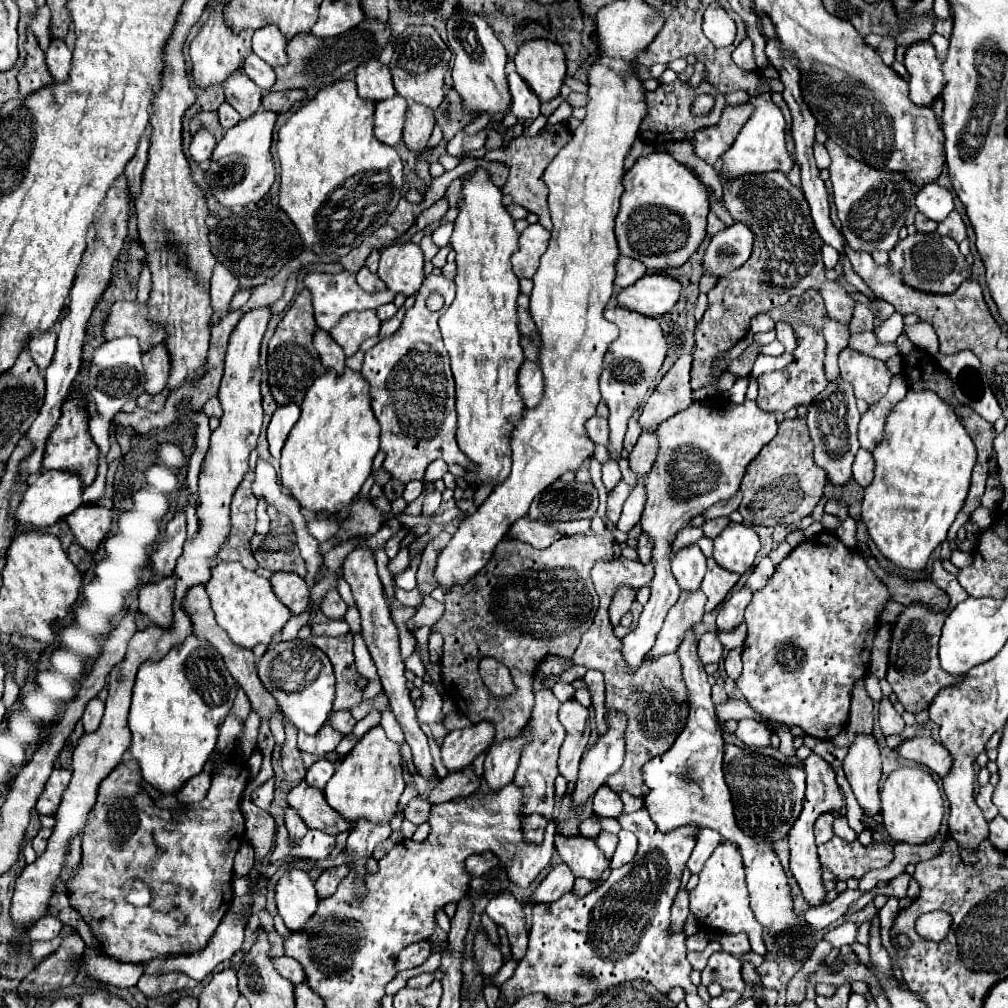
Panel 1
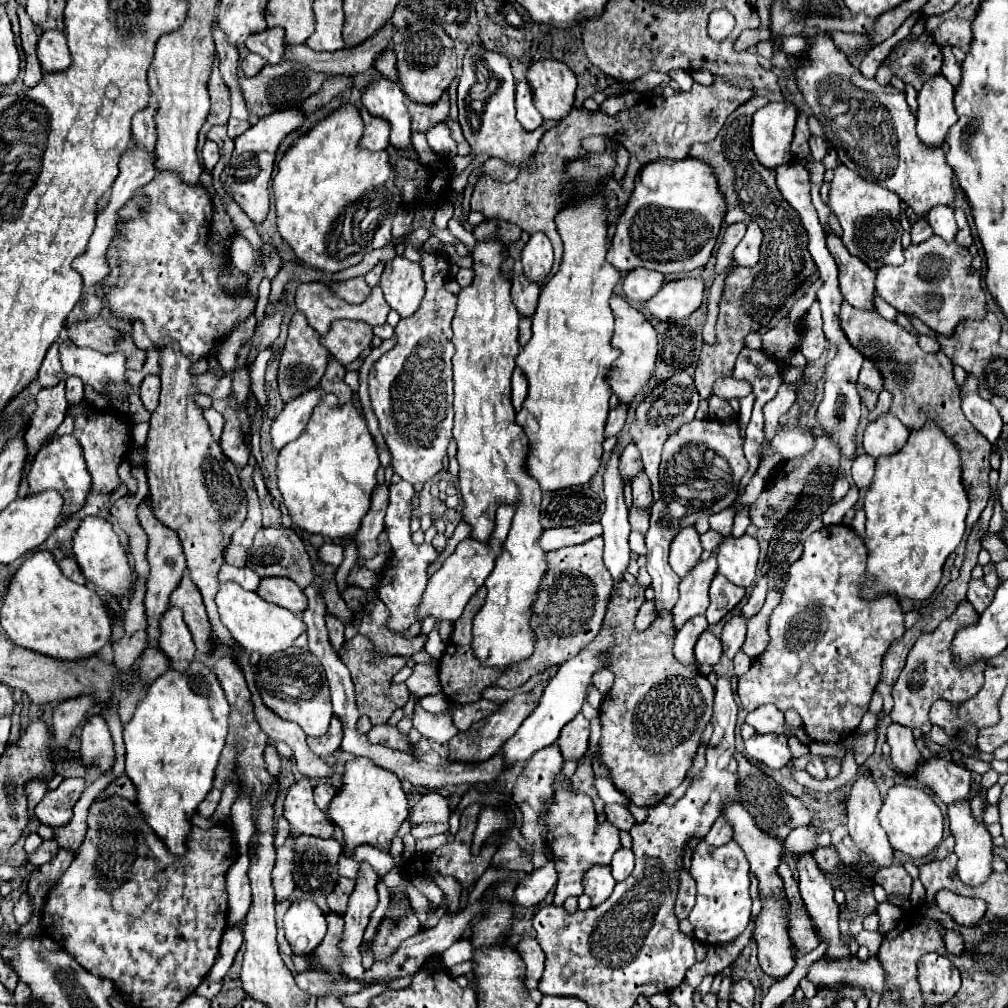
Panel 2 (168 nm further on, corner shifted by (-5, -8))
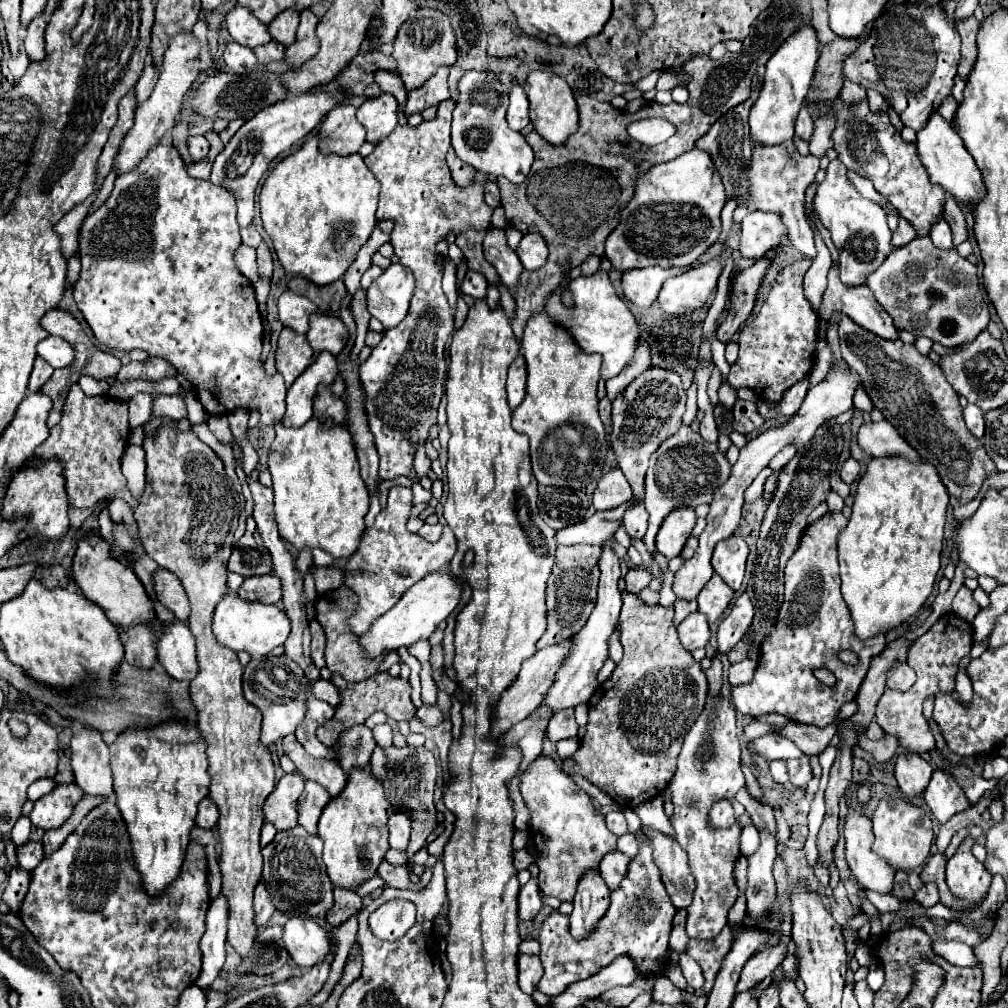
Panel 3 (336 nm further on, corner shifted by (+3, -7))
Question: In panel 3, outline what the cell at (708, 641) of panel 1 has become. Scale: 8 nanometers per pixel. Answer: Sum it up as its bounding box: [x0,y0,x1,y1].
[678,611,710,651]

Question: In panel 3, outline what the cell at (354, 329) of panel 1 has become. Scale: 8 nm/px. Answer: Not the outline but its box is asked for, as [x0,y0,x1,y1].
[306,313,348,355]

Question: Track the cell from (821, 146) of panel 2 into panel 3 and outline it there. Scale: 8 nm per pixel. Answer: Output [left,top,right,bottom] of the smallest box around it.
[796,105,814,141]

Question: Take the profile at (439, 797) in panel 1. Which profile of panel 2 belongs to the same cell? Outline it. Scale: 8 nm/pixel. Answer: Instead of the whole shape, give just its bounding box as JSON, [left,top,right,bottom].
[410,790,450,824]

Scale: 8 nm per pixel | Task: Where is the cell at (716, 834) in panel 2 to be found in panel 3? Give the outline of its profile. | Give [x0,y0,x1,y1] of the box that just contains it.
[710,799,736,829]

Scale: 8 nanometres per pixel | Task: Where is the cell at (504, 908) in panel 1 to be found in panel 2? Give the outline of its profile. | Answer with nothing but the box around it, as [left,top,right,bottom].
[516,936,544,990]

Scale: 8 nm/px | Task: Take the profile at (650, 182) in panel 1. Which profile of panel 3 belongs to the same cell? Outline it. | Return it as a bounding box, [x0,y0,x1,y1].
[604,149,728,307]

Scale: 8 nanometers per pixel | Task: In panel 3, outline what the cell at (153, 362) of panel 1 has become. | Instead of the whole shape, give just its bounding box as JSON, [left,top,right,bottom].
[128,393,152,429]

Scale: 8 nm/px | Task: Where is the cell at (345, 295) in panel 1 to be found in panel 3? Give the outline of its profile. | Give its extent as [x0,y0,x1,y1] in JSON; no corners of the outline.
[278,291,320,333]

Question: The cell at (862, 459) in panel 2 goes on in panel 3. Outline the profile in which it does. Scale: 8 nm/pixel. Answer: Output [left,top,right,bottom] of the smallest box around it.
[840,457,860,485]

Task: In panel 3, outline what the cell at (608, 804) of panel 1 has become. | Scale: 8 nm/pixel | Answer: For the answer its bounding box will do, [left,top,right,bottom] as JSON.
[606,813,626,835]

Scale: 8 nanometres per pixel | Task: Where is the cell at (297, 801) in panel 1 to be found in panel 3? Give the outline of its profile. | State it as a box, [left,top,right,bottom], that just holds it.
[264,773,304,831]

